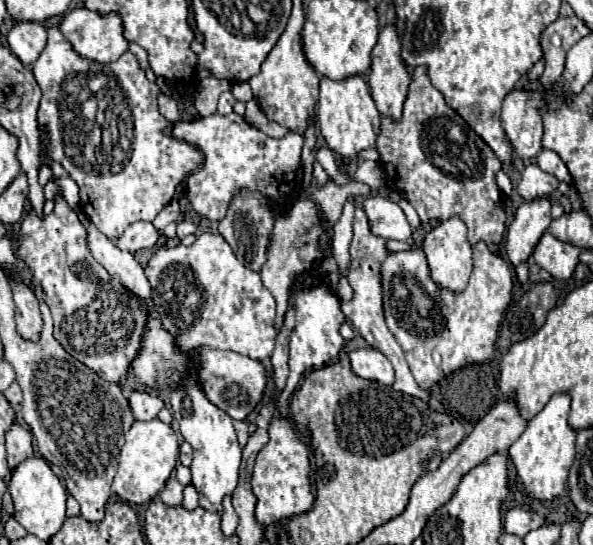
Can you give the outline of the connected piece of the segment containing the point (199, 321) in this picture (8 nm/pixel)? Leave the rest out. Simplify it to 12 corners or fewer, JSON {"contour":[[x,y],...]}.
{"contour":[[218,233],[158,249],[144,271],[186,351],[262,361],[276,301]]}

